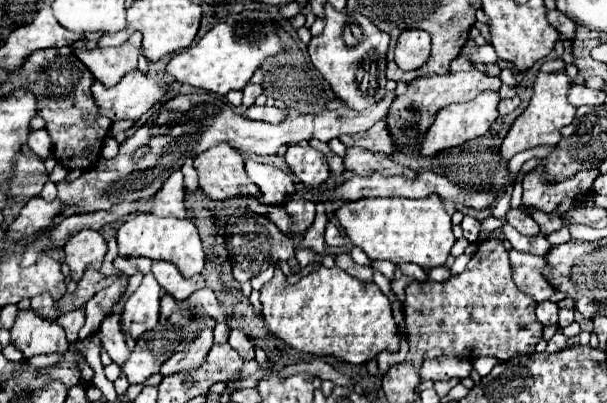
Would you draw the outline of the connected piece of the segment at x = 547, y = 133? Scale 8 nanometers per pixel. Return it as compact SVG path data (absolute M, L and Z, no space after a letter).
M539 72L537 74L537 78L533 82L533 96L531 96L529 106L511 124L507 136L501 144L501 154L505 160L511 160L521 150L543 146L543 144L555 146L561 140L561 128L571 124L575 120L575 112L577 112L577 108L567 102L569 88L571 88L571 80L563 72L553 72L553 74Z

